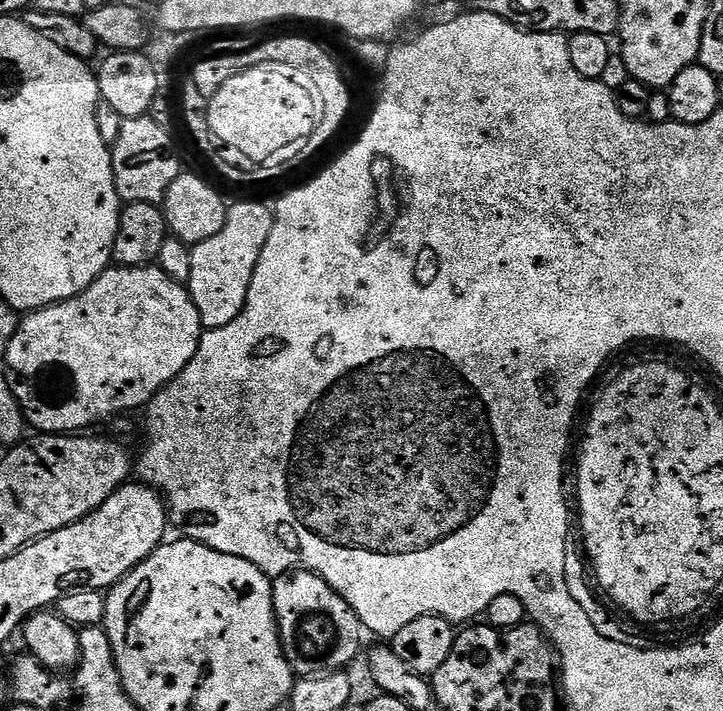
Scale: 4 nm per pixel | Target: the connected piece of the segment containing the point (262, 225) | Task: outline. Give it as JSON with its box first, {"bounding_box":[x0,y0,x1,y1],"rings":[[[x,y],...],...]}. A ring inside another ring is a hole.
{"bounding_box":[186,200,274,329],"rings":[[[256,200],[233,203],[222,230],[218,230],[214,238],[206,238],[206,242],[192,248],[190,278],[186,287],[205,329],[230,326],[230,322],[242,314],[262,246],[266,246],[266,238],[270,238],[273,219],[274,212],[269,205],[267,208]]]}

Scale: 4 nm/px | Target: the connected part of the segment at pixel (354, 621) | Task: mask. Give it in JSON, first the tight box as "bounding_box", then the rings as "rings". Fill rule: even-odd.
{"bounding_box":[272,568,362,677],"rings":[[[297,568],[272,580],[272,605],[276,611],[276,626],[280,629],[280,642],[284,645],[284,657],[297,677],[326,676],[330,672],[342,672],[360,652],[362,625],[356,611],[330,587],[317,572]]]}

